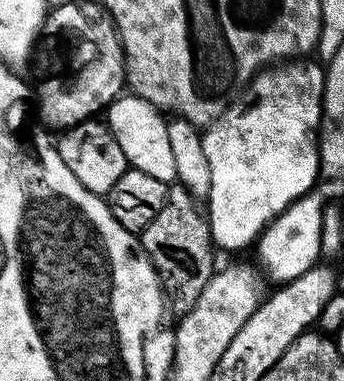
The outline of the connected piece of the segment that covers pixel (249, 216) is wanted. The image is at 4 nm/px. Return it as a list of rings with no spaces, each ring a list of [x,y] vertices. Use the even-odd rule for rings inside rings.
[[[309,60],[302,62],[302,66],[281,64],[258,73],[247,87],[257,99],[238,114],[222,114],[200,139],[211,172],[207,217],[214,247],[250,249],[270,222],[318,185],[325,74]]]

